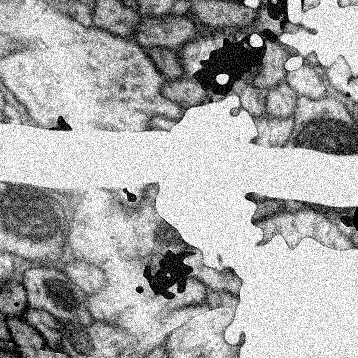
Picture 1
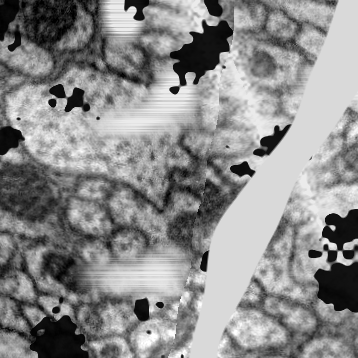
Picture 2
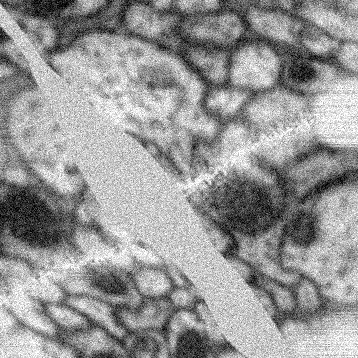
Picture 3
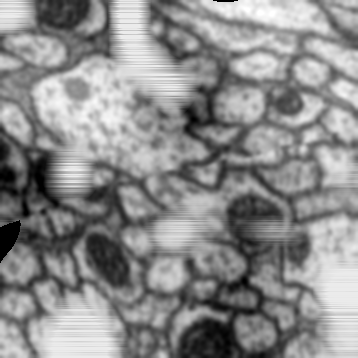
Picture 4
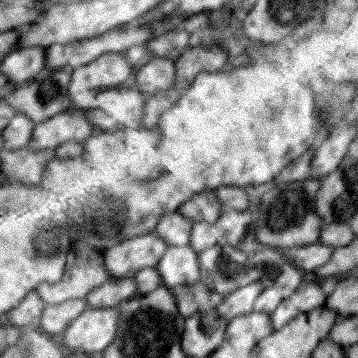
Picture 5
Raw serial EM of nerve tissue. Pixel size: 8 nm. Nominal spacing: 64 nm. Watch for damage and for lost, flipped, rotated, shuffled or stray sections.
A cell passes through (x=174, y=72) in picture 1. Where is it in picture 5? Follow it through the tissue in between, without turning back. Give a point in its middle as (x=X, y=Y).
(x=158, y=104)

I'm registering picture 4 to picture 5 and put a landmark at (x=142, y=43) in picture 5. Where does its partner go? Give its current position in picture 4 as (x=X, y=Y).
(x=223, y=45)

